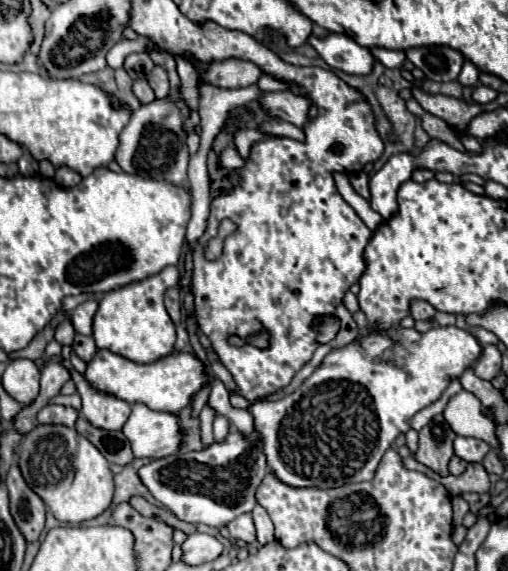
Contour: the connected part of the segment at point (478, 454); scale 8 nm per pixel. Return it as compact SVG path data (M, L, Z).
M457 437L455 439L455 455L459 455L461 459L473 463L473 461L481 461L487 453L489 453L489 445L473 439L473 437Z

